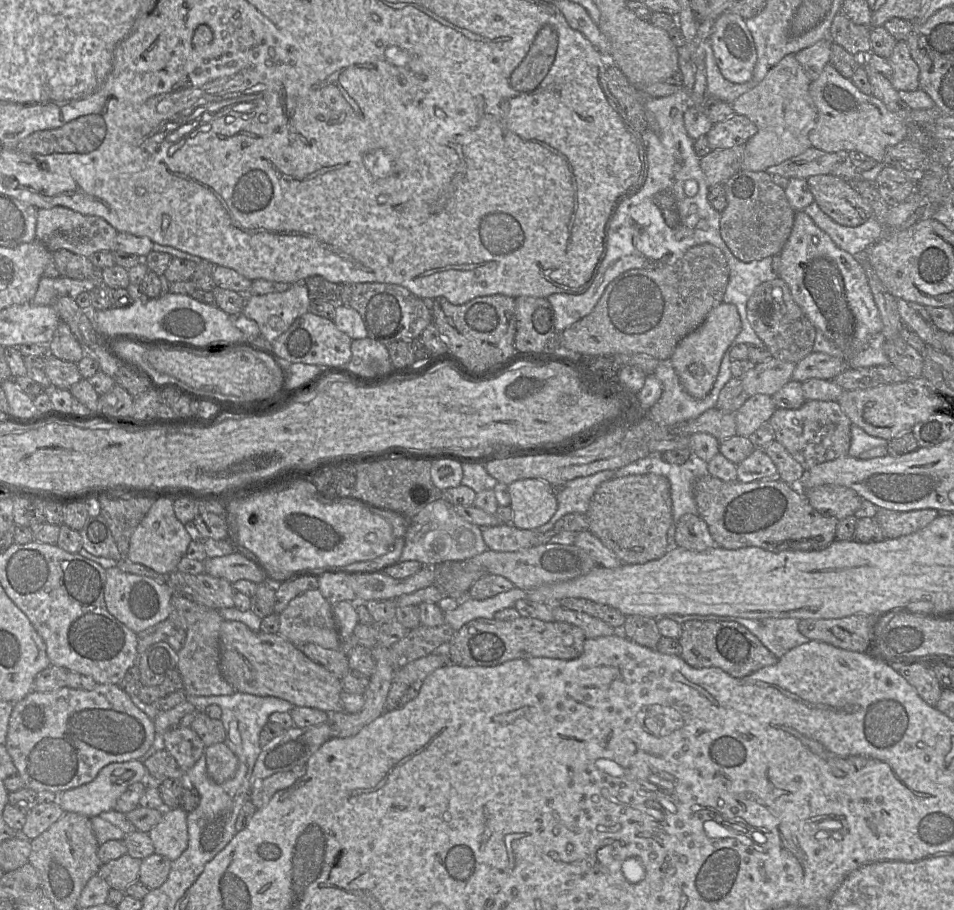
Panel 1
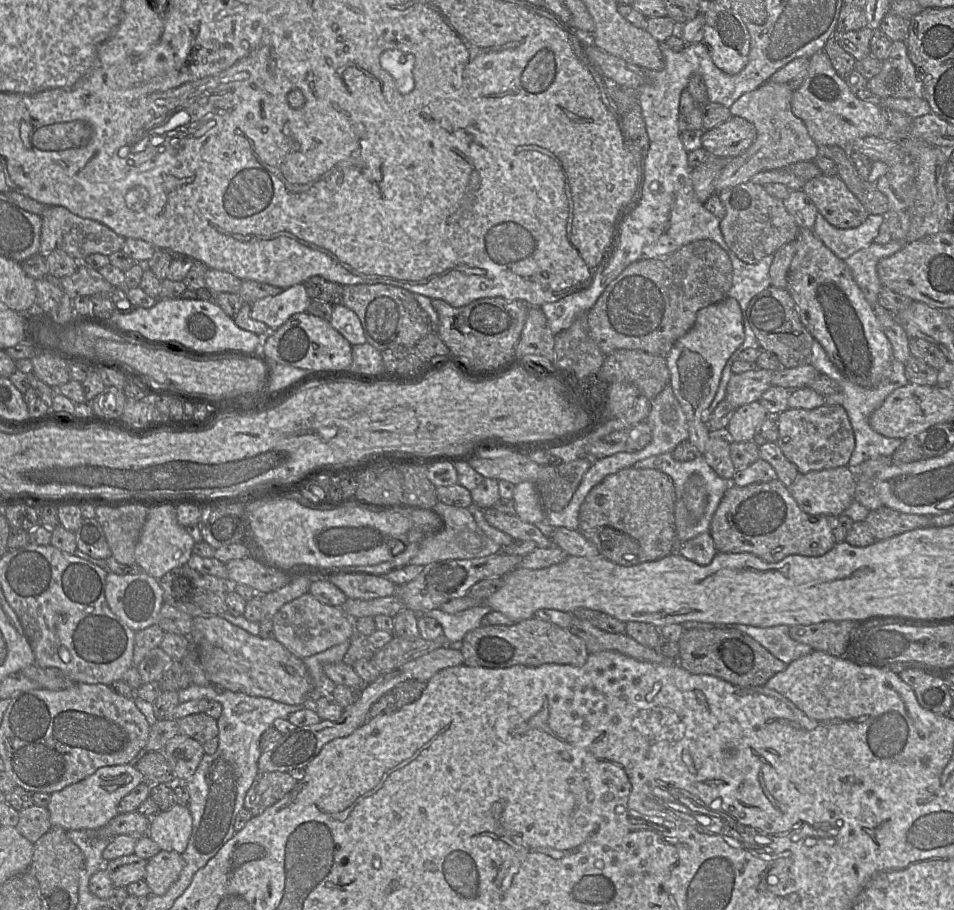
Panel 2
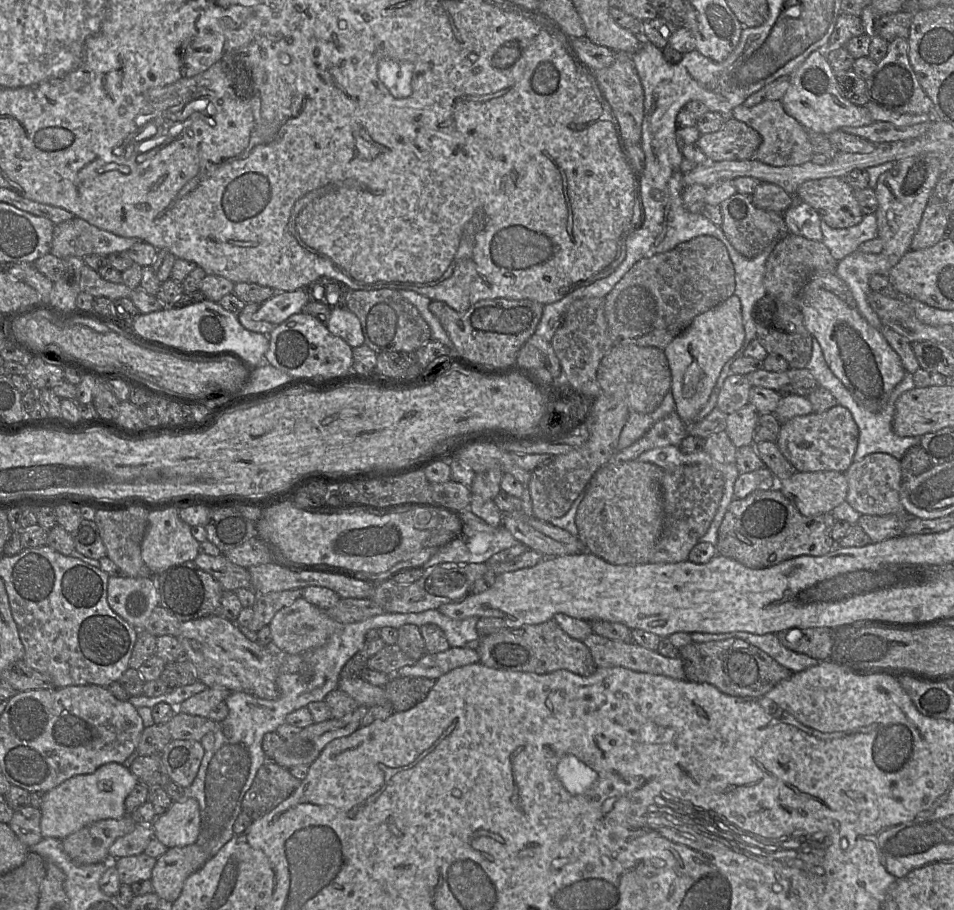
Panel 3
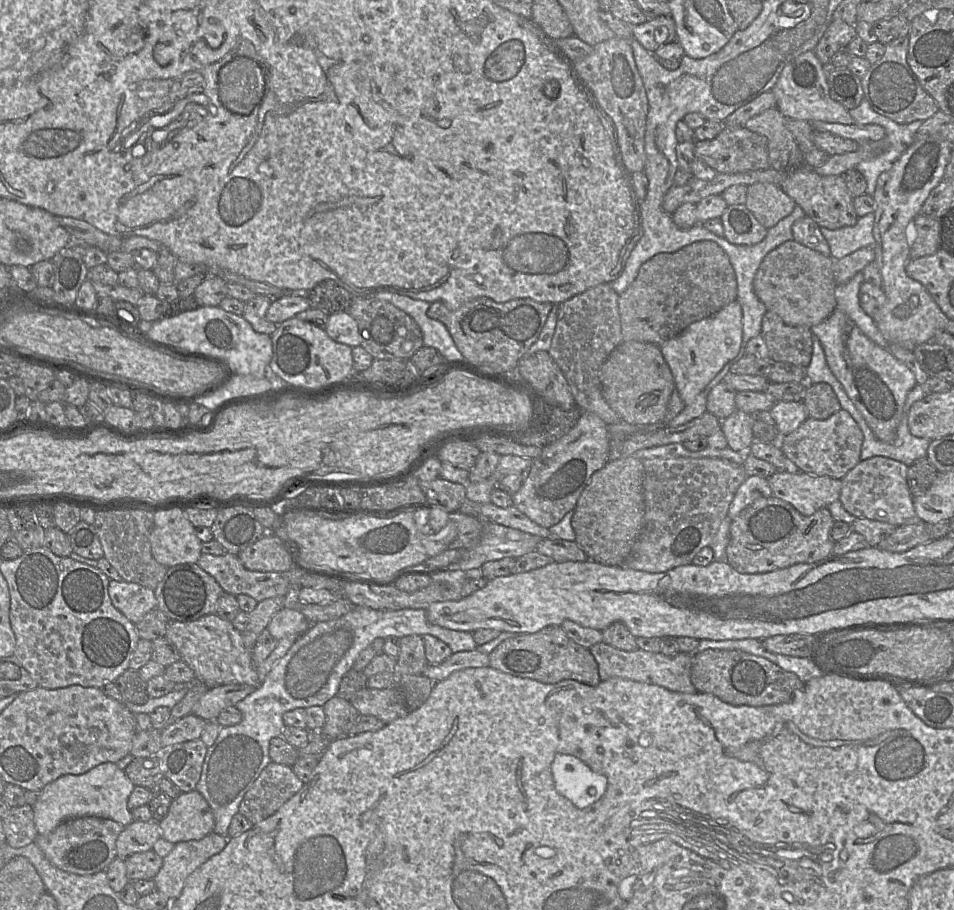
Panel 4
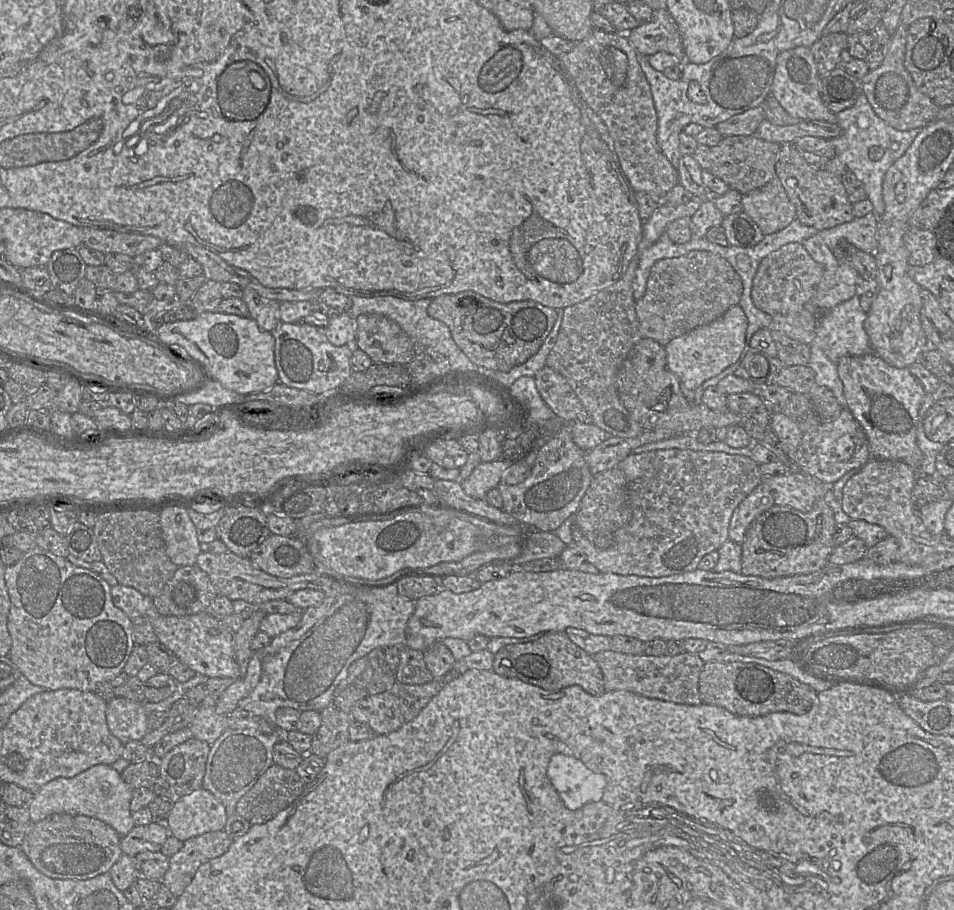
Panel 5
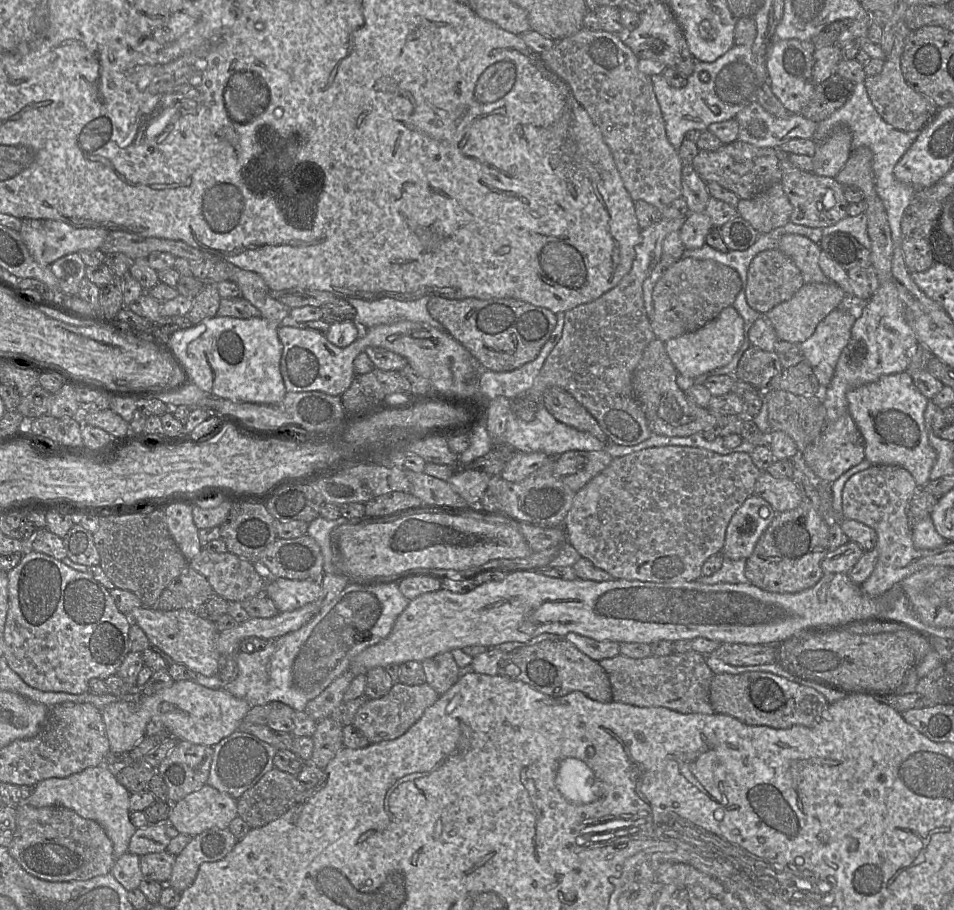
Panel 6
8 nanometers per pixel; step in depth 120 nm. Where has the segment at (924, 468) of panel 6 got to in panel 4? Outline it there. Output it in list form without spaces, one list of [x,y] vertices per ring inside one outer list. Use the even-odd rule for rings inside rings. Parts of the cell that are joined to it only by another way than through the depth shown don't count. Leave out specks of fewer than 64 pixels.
[[[835,309],[827,319],[810,328],[818,338],[827,364],[846,394],[861,412],[875,436],[892,442],[903,416],[908,393],[917,384],[914,373],[900,360],[869,339],[842,311]]]

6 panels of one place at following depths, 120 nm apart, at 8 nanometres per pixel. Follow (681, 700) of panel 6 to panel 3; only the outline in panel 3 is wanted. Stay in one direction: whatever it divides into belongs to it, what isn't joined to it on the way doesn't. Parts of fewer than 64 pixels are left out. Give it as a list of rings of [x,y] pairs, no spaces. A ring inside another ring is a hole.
[[[592,633],[583,643],[589,648],[597,667],[624,667],[637,672],[687,680],[680,657],[668,658],[635,642],[611,640]]]

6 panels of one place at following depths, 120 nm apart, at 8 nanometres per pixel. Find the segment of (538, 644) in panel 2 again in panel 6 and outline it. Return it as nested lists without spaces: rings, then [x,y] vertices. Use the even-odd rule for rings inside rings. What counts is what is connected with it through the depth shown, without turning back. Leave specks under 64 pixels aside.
[[[566,638],[544,640],[504,653],[504,657],[498,663],[498,675],[522,681],[552,697],[581,691],[592,700],[602,703],[612,701],[612,687],[605,670],[598,661],[581,652]]]

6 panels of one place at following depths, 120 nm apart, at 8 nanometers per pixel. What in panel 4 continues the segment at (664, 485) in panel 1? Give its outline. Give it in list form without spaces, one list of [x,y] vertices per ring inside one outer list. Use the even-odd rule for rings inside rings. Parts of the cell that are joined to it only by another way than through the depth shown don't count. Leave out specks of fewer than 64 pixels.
[[[633,455],[609,460],[592,475],[578,499],[572,519],[575,542],[587,554],[587,560],[608,566],[623,566],[631,555],[644,521],[643,477],[642,460]]]

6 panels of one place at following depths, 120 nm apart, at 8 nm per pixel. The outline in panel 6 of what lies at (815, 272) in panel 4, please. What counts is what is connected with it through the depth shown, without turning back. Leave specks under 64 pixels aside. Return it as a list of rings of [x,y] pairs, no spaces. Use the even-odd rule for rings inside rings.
[[[779,249],[764,250],[749,265],[746,300],[753,310],[766,314],[778,304],[791,299],[804,284],[800,270],[790,257]]]

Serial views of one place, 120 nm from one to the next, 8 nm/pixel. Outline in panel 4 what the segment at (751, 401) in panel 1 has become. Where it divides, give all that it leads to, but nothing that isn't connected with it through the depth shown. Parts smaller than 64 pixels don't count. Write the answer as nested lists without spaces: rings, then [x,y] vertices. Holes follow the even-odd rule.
[[[736,410],[723,419],[721,429],[727,439],[728,447],[737,452],[746,452],[754,442],[751,415]]]

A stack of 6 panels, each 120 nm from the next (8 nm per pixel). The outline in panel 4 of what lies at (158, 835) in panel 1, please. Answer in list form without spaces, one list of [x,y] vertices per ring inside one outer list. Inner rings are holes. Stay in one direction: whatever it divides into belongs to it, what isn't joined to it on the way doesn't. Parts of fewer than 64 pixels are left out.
[[[194,790],[173,799],[167,815],[158,823],[161,838],[176,844],[204,838],[213,831],[215,820],[205,798]]]

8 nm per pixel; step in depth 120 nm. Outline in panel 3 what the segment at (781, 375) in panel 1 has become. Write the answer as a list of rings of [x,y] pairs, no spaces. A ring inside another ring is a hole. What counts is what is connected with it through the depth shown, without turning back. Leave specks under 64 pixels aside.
[[[730,374],[720,389],[716,407],[730,414],[749,403],[751,384],[746,375]]]

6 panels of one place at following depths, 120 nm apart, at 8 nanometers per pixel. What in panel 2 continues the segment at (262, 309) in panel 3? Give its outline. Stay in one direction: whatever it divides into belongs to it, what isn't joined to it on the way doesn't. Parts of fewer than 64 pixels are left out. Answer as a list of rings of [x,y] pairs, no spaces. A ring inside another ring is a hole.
[[[302,283],[283,289],[275,296],[267,296],[251,304],[250,315],[264,322],[270,330],[281,327],[292,315],[307,312],[309,297]]]

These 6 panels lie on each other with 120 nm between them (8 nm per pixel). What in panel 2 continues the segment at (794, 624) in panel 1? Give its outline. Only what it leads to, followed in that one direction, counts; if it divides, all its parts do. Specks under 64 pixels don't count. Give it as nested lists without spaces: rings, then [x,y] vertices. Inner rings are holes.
[[[727,624],[720,628],[736,628],[749,635],[772,655],[786,664],[814,651],[809,645],[793,640],[789,635],[790,626],[756,627],[745,624]]]

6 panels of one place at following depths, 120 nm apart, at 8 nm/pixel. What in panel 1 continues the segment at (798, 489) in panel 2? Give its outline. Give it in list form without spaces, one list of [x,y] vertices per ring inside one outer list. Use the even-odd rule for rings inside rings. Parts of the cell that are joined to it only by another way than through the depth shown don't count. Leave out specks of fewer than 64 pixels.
[[[801,484],[800,489],[805,493],[810,505],[814,509],[824,516],[835,517],[838,520],[854,515],[863,501],[863,498],[856,491],[841,485],[826,484],[813,488],[803,488]]]

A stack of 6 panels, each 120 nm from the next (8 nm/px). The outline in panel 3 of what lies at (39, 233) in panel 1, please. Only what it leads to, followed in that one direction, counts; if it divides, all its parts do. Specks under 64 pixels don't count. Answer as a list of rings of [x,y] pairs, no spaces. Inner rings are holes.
[[[79,217],[55,224],[50,253],[65,258],[90,254],[109,255],[128,251],[138,238],[121,237],[100,229]]]

